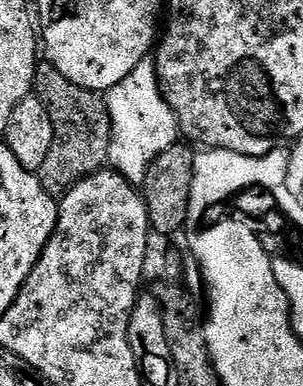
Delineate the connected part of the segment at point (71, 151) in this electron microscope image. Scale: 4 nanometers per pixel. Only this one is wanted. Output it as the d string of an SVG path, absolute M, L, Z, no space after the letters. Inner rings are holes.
M39 65L35 68L33 95L39 99L43 110L47 113L47 120L51 123L51 144L43 167L47 169L56 167L57 170L64 171L67 174L68 184L76 183L78 179L100 170L99 157L101 161L105 151L105 135L102 130L99 132L91 124L91 119L87 116L82 101L79 100L80 92L77 88L65 77L61 77L61 73L57 73L55 67Z

